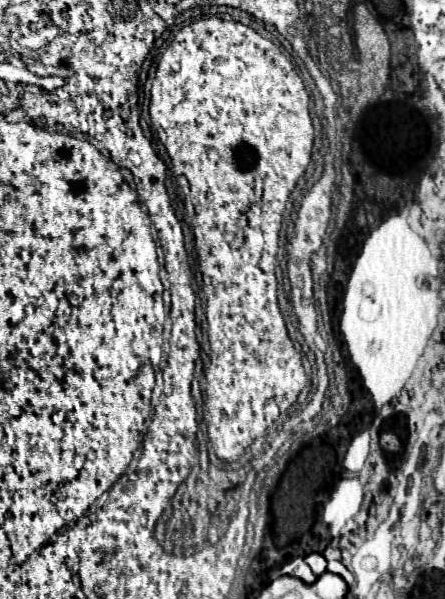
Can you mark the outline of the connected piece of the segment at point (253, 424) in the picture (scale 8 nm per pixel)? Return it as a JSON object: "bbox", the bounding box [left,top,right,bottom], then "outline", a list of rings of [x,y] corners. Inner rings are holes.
{"bbox":[149,18,313,462],"outline":[[[205,18],[197,20],[185,28],[181,28],[173,42],[167,46],[167,50],[161,56],[161,62],[157,66],[153,86],[151,86],[151,102],[149,102],[149,116],[151,116],[151,126],[157,132],[159,140],[167,148],[167,154],[171,156],[171,171],[176,182],[184,195],[191,192],[191,197],[185,197],[185,209],[195,212],[191,224],[193,224],[193,234],[195,234],[195,248],[197,251],[199,268],[203,278],[203,292],[206,298],[205,316],[208,326],[207,336],[211,342],[211,364],[205,370],[207,378],[207,412],[211,414],[211,422],[207,424],[207,434],[209,442],[217,454],[219,460],[223,462],[235,462],[243,456],[243,452],[253,444],[255,438],[263,436],[265,430],[285,412],[291,404],[297,402],[299,392],[307,384],[307,374],[301,362],[299,350],[293,346],[287,326],[283,320],[283,314],[277,306],[277,278],[275,278],[275,256],[279,248],[279,230],[281,230],[281,220],[283,220],[283,210],[289,200],[289,194],[293,192],[297,180],[303,176],[311,162],[311,148],[313,148],[313,124],[309,116],[309,96],[305,92],[305,86],[295,72],[293,64],[283,56],[283,52],[267,38],[259,36],[255,30],[241,22],[233,20],[221,20],[221,18]]]}

